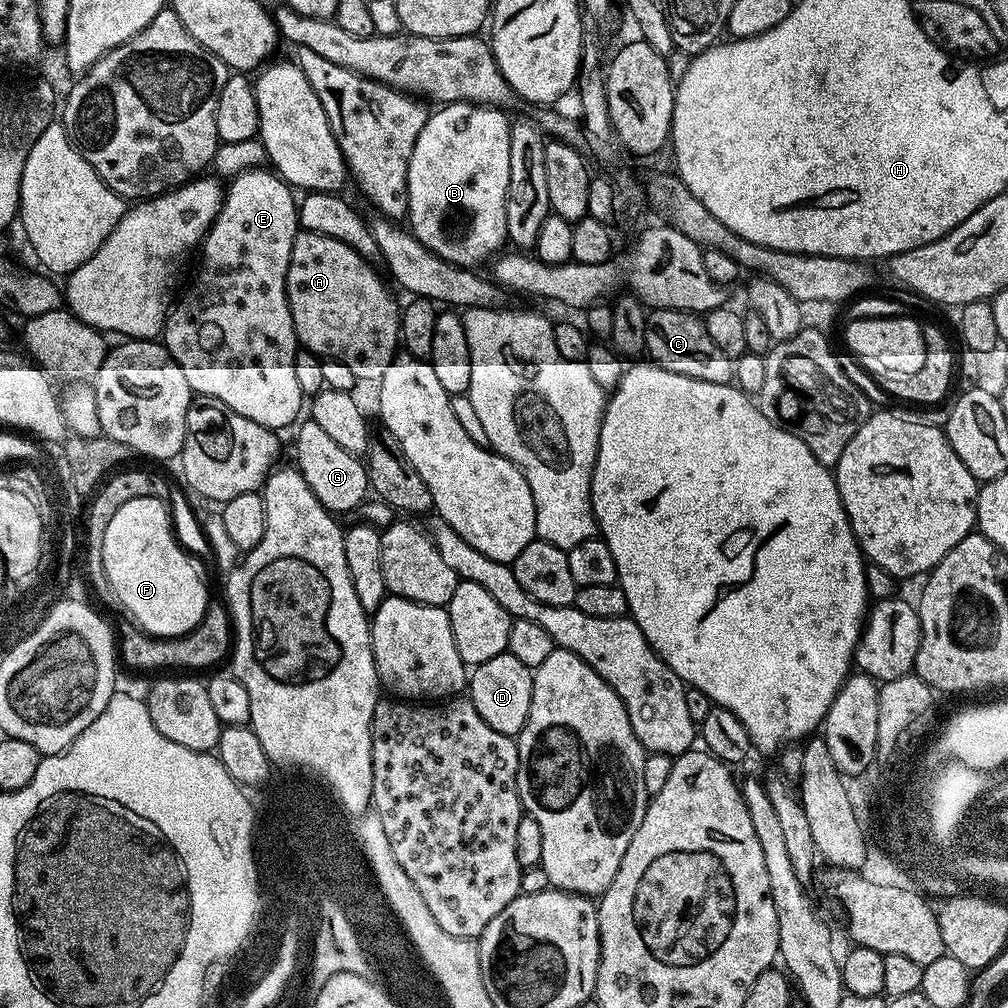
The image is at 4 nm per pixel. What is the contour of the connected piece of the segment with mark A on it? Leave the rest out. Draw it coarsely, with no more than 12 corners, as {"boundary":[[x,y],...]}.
{"boundary":[[300,230],[299,347],[379,382],[401,305],[346,242]]}

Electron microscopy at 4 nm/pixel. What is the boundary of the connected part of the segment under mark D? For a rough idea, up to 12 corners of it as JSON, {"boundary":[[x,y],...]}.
{"boundary":[[511,652],[471,669],[466,692],[490,728],[516,738],[533,669]]}

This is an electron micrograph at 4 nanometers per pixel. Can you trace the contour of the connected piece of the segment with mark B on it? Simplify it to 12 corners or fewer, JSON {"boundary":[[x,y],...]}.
{"boundary":[[437,107],[408,160],[407,227],[460,268],[508,240],[512,124]]}

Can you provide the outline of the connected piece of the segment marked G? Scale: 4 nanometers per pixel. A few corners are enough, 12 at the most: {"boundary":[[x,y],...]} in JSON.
{"boundary":[[308,418],[294,464],[333,514],[370,496],[361,457],[342,450]]}

